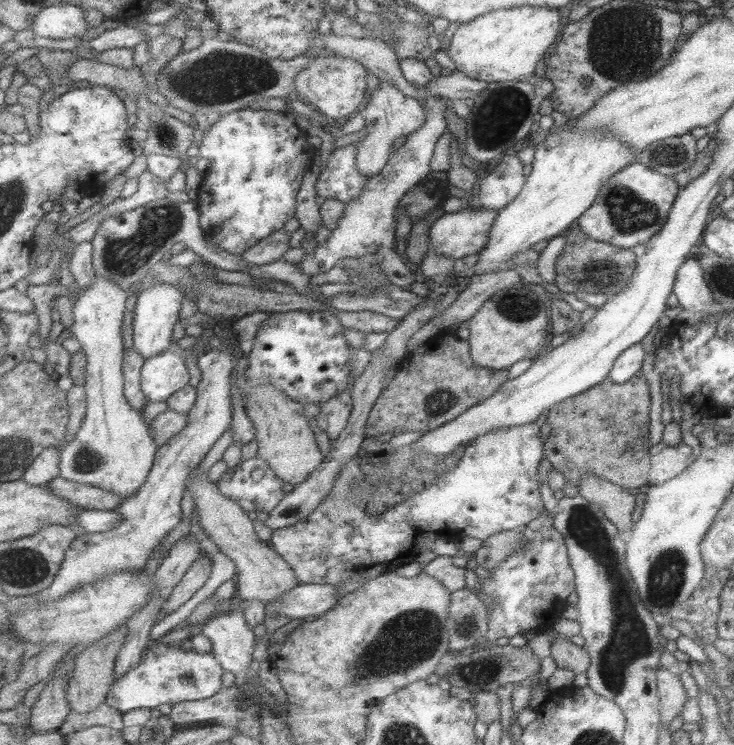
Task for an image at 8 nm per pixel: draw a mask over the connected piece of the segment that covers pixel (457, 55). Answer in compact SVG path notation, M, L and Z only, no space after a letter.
M523 6L495 10L483 16L460 23L453 38L446 43L446 52L457 66L471 78L485 82L521 80L534 75L535 66L545 50L559 34L557 9Z

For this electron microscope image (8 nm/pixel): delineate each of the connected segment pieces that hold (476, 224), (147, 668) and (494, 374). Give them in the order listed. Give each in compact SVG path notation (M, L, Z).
M467 208L455 212L455 214L445 213L437 219L431 227L429 235L429 250L436 254L453 258L454 260L465 258L469 255L478 255L489 243L490 233L497 219L499 211L483 208Z
M156 643L148 649L136 668L118 678L107 696L106 703L125 714L137 708L157 708L167 704L171 708L179 702L212 698L223 689L222 663L212 652L183 650L181 646Z
M438 332L433 339L419 349L409 352L400 362L395 376L389 380L379 400L371 408L365 436L379 436L379 434L389 434L389 432L396 435L418 430L426 433L435 430L450 423L483 400L492 397L510 378L509 369L495 370L480 367L472 357L469 341L459 339L455 333Z

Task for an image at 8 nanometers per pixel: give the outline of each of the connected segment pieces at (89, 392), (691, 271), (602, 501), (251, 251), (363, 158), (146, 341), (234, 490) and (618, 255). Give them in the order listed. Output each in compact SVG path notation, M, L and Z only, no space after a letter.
M97 281L81 292L73 307L71 334L87 355L88 372L85 386L87 410L81 428L61 452L61 478L87 483L115 492L127 499L148 482L160 446L155 443L149 424L141 412L131 406L126 395L124 376L124 318L129 294L111 281Z
M691 258L679 266L672 293L677 297L677 304L683 309L705 311L715 302L709 286L703 279L701 268L696 260Z
M595 474L582 476L578 484L578 494L587 502L597 504L605 518L617 527L619 533L632 528L631 512L636 506L634 491L598 478Z
M285 230L275 232L271 237L251 246L242 254L242 260L247 264L263 265L279 261L287 250L291 242L291 234Z
M379 80L379 86L371 92L370 100L363 111L367 126L364 128L365 137L357 142L357 166L359 166L361 174L372 179L377 174L381 174L381 170L387 166L391 154L395 151L393 142L401 136L407 137L419 130L427 122L427 111L425 111L422 101L403 94L403 90L399 90L399 86L395 86L387 80Z
M161 283L140 293L135 310L134 348L143 354L143 357L146 359L156 357L159 353L174 348L171 341L175 324L179 322L179 316L181 316L181 308L183 308L183 291L177 289L175 285Z
M257 455L241 460L219 480L221 493L241 503L246 511L269 512L283 500L288 487L271 465Z
M571 228L564 234L564 247L557 256L555 262L556 278L553 284L561 292L570 292L577 295L577 292L592 294L617 294L625 284L630 282L636 266L636 256L631 249L624 249L597 242L582 234L577 228Z

